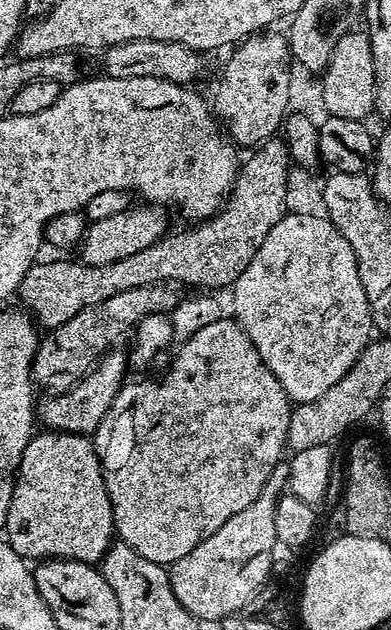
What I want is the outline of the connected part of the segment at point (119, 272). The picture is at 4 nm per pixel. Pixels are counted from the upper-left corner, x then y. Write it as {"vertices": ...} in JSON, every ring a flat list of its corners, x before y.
{"vertices":[[285,139,263,140,247,156,250,157,241,161,228,199,210,219,190,226,187,232,178,232,175,236,167,234,148,246,148,250,128,254,128,258,104,266,84,264,78,258,54,260,51,264,36,262,17,285,27,304,23,305,43,329,49,330,68,322,68,318,80,314,80,310,96,306,96,302,104,302,104,298,112,298,112,294,138,286,177,282,200,288,196,290,229,289,248,262,252,262,260,242,268,238,268,230,287,213,285,190,292,161]]}

